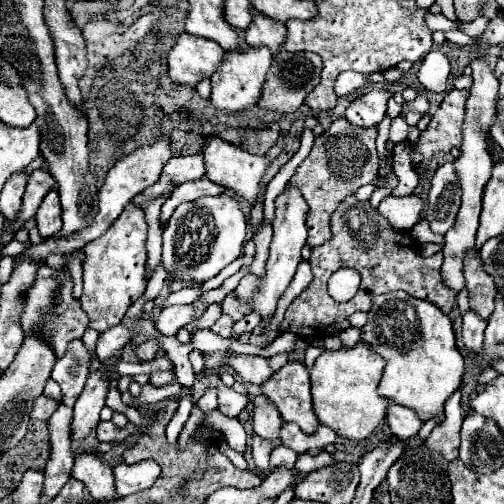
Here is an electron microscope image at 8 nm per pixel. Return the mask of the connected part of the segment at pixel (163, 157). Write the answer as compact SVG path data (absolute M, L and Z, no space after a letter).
M168 137L158 139L154 145L146 145L142 149L136 149L134 153L126 155L124 159L120 159L106 175L104 185L100 189L100 209L92 221L92 225L80 229L80 233L72 233L72 237L50 237L44 239L38 245L30 245L24 253L20 253L18 257L14 257L14 265L20 265L20 261L28 259L28 261L36 261L38 267L46 265L46 259L54 253L54 255L64 255L64 253L72 253L76 249L84 249L84 245L88 245L90 241L94 241L96 237L100 237L102 233L108 231L108 227L112 225L114 219L118 219L118 215L124 211L124 207L132 201L132 197L136 197L138 193L142 193L148 185L154 185L162 173L162 167L166 165L166 161L170 159L170 141Z

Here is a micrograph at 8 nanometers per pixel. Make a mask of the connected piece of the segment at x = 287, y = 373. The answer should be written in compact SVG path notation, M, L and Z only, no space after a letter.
M286 363L262 385L262 393L274 401L284 421L296 423L304 433L316 433L320 423L312 409L308 369L302 363Z

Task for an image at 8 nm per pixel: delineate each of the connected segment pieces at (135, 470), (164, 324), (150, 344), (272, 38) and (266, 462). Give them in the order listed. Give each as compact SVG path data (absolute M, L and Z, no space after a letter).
M147 459L136 463L136 465L116 465L114 467L114 477L116 477L116 493L120 497L138 493L138 491L149 489L154 478L159 476L157 463L152 459Z
M172 305L160 313L156 327L162 335L176 335L176 331L186 327L194 317L196 317L194 305Z
M153 339L140 344L136 349L136 353L142 359L142 362L151 361L156 357L156 352L159 348L159 342Z
M254 11L252 25L246 29L246 43L250 47L268 47L272 55L282 51L286 37L286 25L280 25L272 21L270 17L264 17L262 13Z
M256 434L252 435L251 443L251 454L254 457L254 463L256 463L256 471L268 473L270 471L270 451L274 449L274 445L268 445L268 441L264 441Z

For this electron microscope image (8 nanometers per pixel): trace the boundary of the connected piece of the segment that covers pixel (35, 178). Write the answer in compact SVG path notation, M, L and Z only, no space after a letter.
M34 171L30 177L28 177L28 185L26 185L26 193L22 197L22 207L20 207L20 213L16 215L16 219L6 219L4 223L4 229L2 229L2 237L4 235L14 235L18 229L22 229L30 219L34 219L34 213L36 209L40 207L44 195L54 189L56 181L50 177L50 173L46 171Z

